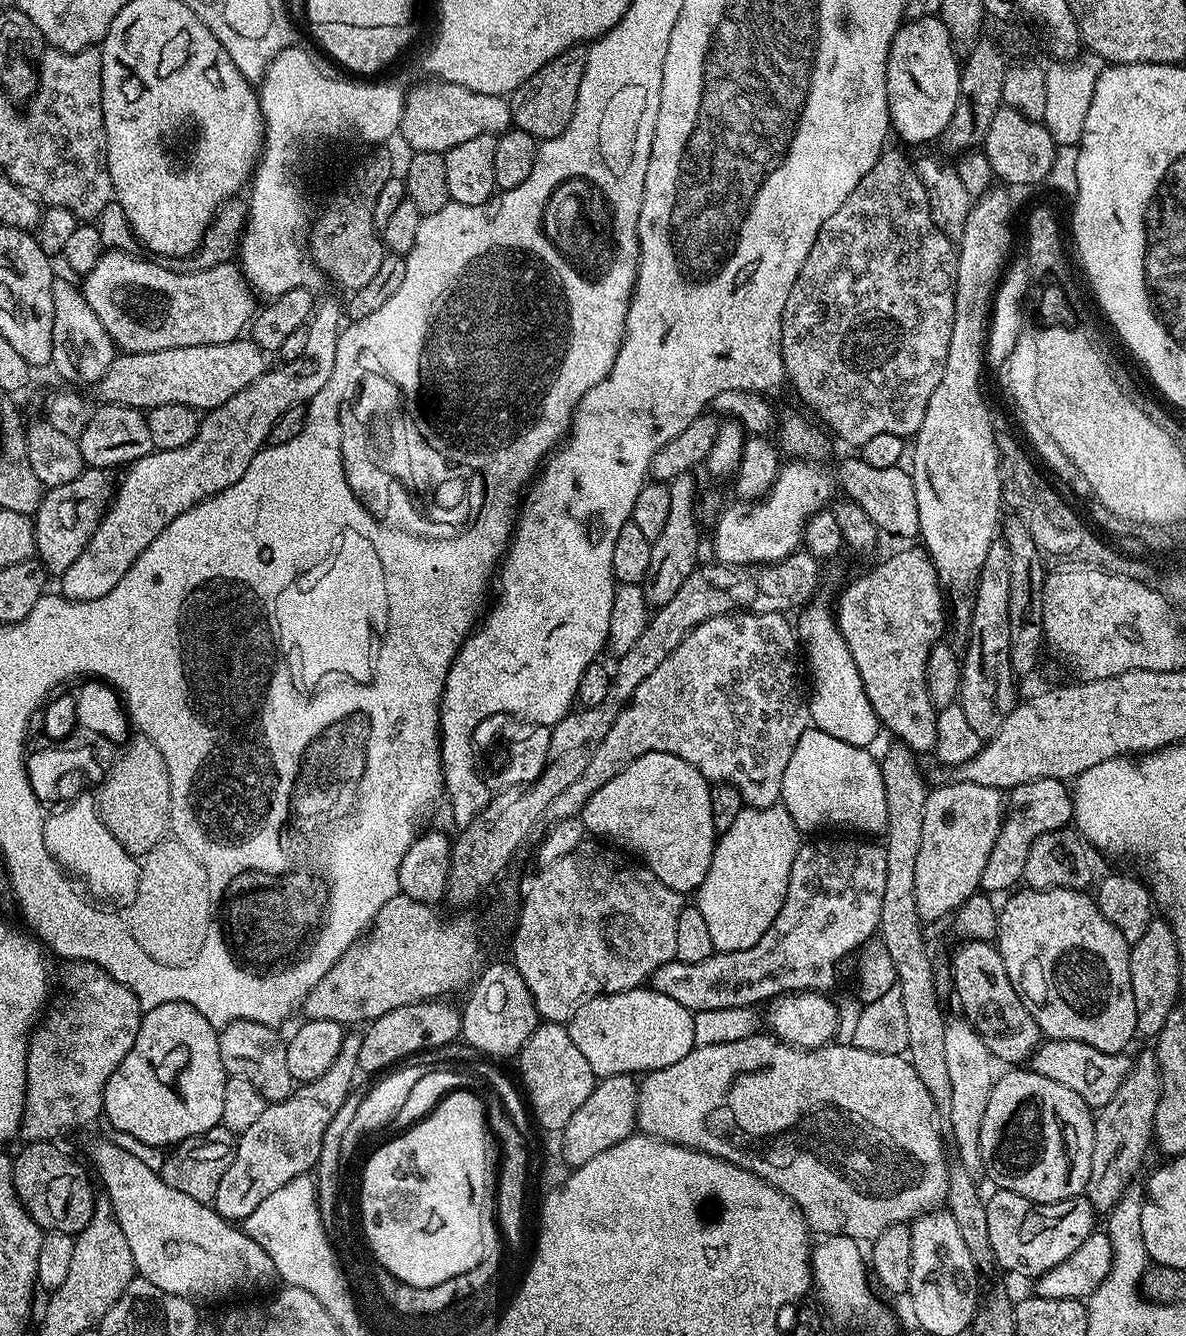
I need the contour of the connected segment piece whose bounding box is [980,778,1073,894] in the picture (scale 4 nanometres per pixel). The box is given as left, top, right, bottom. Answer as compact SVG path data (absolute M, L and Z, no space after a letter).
M1042 778L1011 789L1006 796L1006 807L1000 821L1000 833L994 842L994 850L990 850L986 870L980 879L980 888L988 894L1004 891L1007 893L1015 889L1024 879L1026 858L1030 854L1030 846L1034 846L1034 838L1038 838L1044 832L1058 830L1072 823L1072 793L1065 781Z

